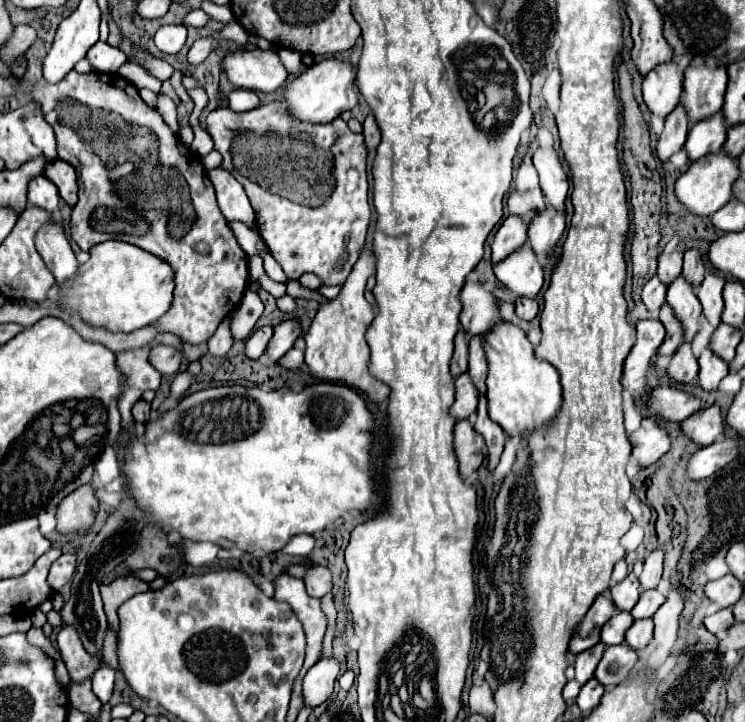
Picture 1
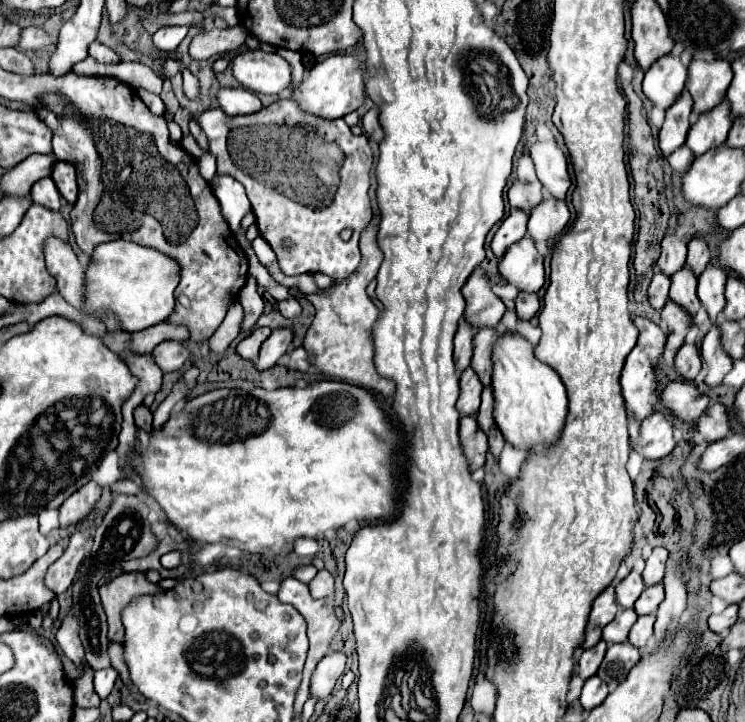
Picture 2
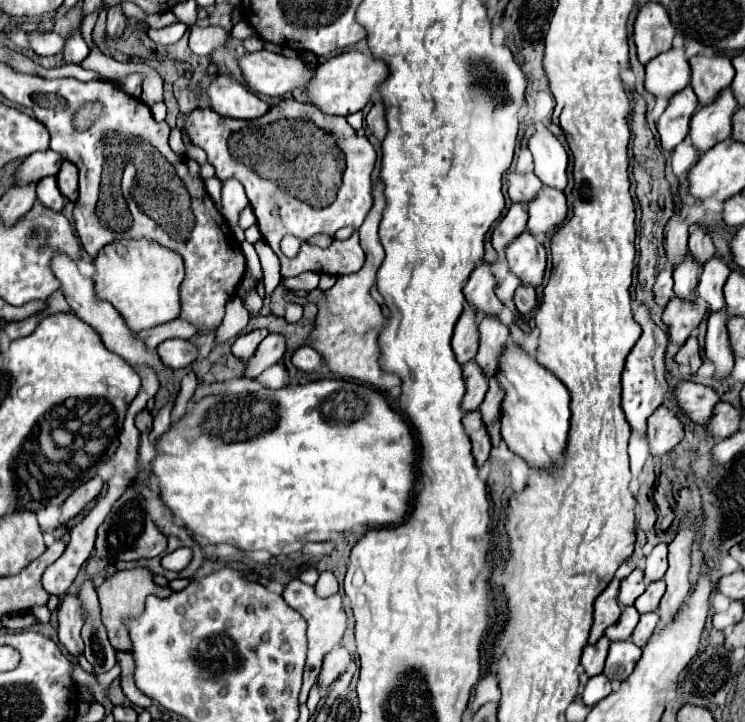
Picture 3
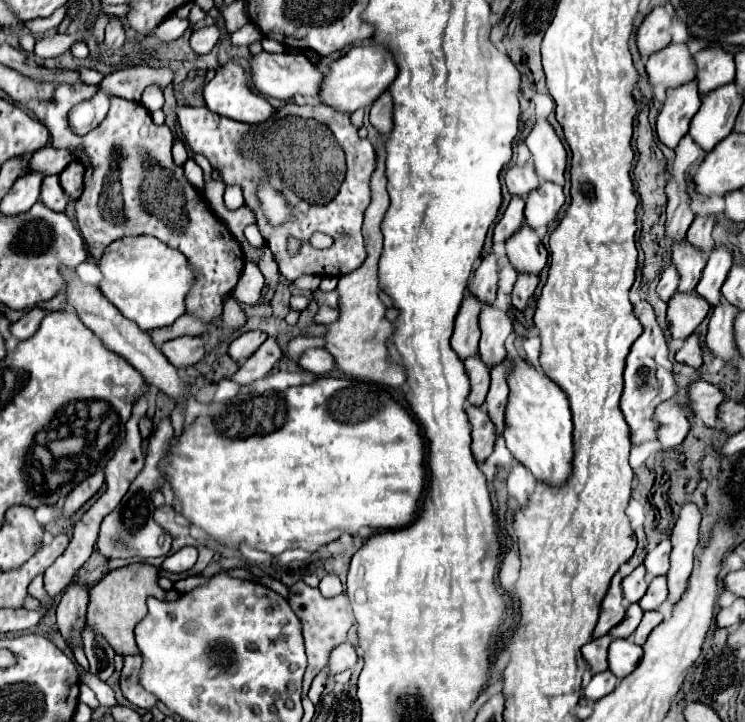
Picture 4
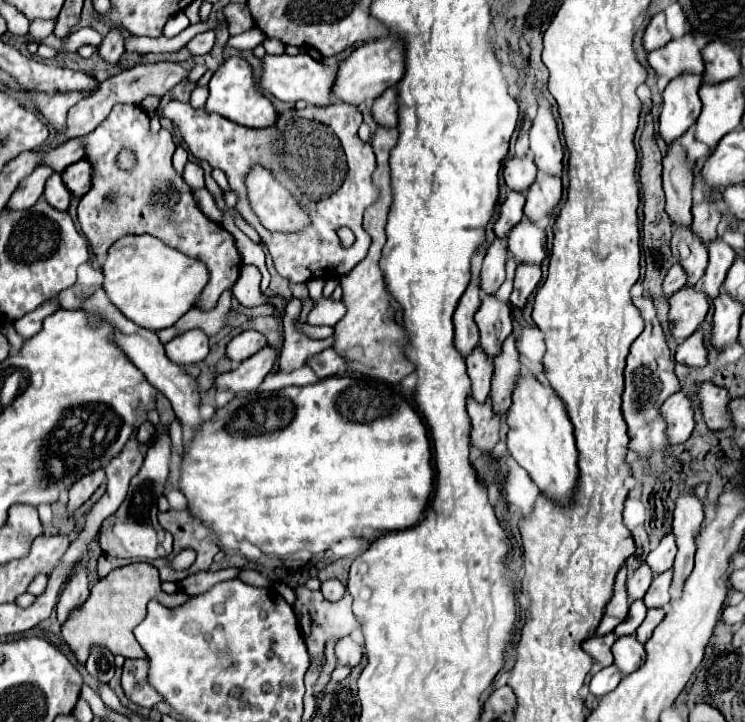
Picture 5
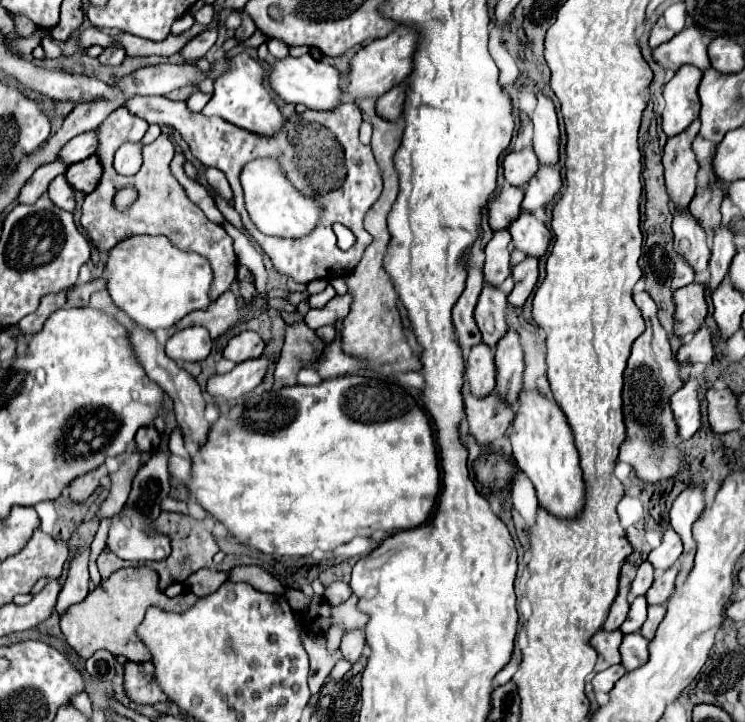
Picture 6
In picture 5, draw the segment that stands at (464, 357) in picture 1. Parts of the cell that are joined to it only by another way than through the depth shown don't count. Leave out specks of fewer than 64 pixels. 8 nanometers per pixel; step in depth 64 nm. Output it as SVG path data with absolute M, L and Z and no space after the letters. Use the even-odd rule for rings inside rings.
M472 278L460 304L454 312L454 346L462 356L468 356L478 346L478 326L474 322L474 314L480 308L480 288L478 278Z

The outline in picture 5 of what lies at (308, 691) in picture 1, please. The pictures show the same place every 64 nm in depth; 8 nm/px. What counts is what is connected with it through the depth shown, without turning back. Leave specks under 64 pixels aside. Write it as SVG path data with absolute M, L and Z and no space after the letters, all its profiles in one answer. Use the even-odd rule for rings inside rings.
M348 636L336 644L336 660L338 660L338 664L354 668L360 662L360 658L362 658L360 644L350 640Z

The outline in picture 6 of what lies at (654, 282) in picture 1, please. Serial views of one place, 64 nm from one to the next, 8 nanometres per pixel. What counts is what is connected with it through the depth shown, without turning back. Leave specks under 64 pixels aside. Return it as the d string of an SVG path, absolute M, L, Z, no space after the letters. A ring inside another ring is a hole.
M678 260L676 266L674 266L674 274L672 274L672 280L670 280L670 288L672 290L678 290L686 284L694 282L694 272L692 268L688 268L688 264L684 264L684 260Z

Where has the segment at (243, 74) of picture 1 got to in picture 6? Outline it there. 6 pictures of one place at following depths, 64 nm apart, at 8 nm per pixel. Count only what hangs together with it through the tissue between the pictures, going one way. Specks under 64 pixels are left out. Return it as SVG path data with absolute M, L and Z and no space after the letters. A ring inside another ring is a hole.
M304 54L300 58L286 56L282 60L274 60L270 64L270 86L284 102L304 104L310 110L332 110L340 104L342 98L340 72L326 62L314 60L310 54Z

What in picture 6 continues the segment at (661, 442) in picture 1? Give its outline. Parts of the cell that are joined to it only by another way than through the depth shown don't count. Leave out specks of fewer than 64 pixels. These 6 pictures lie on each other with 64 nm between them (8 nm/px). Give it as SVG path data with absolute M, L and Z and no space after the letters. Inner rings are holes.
M702 376L690 378L674 396L670 398L670 410L678 426L678 438L688 440L700 428L700 400L698 390L702 386Z

